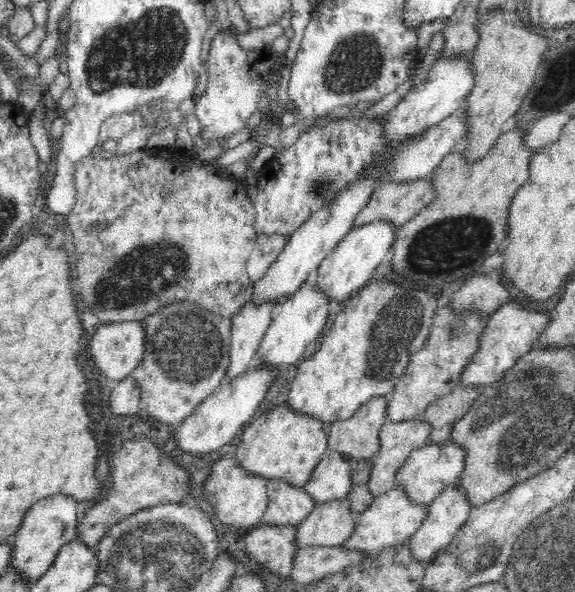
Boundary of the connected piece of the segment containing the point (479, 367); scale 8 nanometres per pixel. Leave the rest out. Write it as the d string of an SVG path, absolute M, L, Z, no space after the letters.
M512 297L509 301L501 304L491 314L487 328L481 335L481 343L473 356L467 357L466 364L462 366L462 372L458 373L458 384L466 383L466 386L475 386L482 389L486 385L501 380L505 373L524 354L532 350L533 343L541 336L541 332L549 326L550 317L546 313L529 310Z

